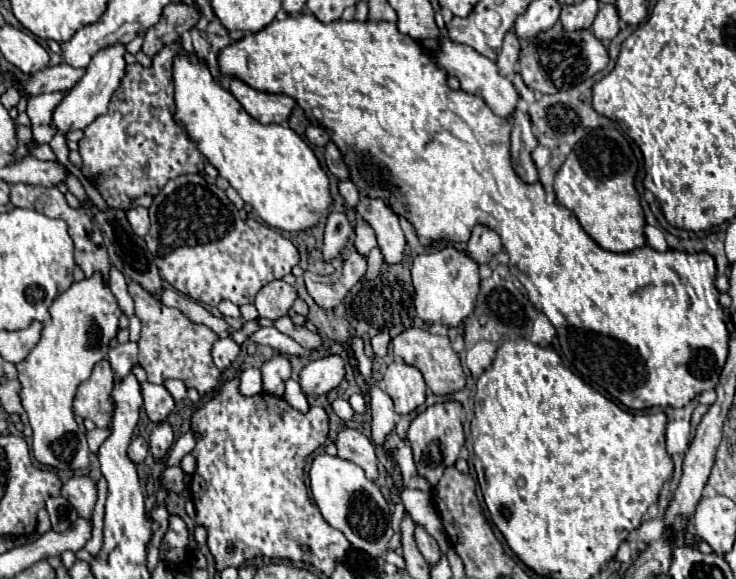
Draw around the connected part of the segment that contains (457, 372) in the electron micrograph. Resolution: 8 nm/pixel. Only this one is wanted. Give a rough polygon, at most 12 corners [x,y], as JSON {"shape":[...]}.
{"shape":[[411,327],[393,353],[423,373],[435,395],[465,387],[447,337]]}

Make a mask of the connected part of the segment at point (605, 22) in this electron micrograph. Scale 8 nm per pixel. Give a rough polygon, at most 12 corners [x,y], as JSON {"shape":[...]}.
{"shape":[[601,5],[593,33],[607,41],[619,33],[615,5]]}

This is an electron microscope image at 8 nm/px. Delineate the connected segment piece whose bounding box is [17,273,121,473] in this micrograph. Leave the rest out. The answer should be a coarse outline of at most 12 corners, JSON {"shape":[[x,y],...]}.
{"shape":[[101,273],[49,307],[21,363],[35,459],[89,465],[73,395],[117,339],[121,309]]}

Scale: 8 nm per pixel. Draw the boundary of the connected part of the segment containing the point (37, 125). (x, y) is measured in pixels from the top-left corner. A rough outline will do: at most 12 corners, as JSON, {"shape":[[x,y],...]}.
{"shape":[[65,93],[31,97],[31,119],[33,143],[49,143],[55,135],[51,113]]}

